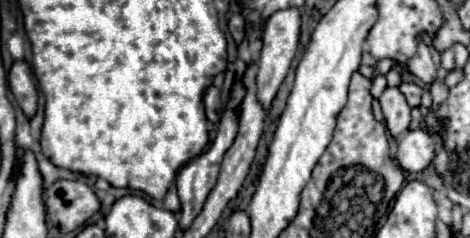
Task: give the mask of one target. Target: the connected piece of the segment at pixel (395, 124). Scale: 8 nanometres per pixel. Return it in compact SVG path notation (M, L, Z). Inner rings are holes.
M386 88L378 100L380 100L390 134L398 136L398 134L406 132L408 124L410 124L410 106L408 106L404 94L398 88Z

